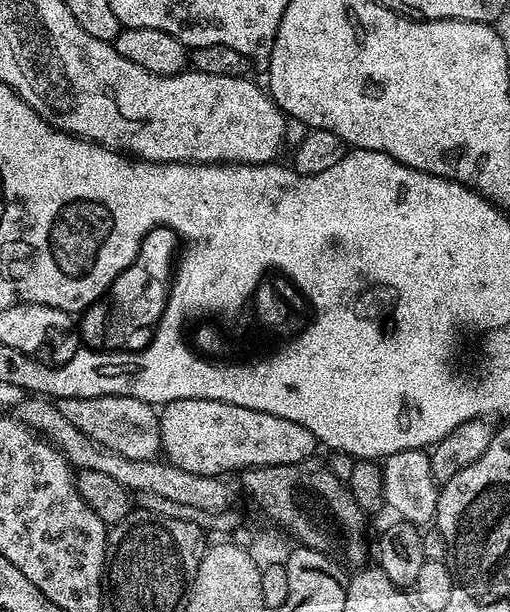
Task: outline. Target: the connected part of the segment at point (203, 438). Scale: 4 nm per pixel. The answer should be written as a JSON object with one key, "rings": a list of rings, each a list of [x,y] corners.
{"rings":[[[182,399],[166,404],[159,416],[161,451],[166,462],[189,473],[226,476],[226,471],[242,472],[249,467],[272,467],[273,465],[293,465],[305,463],[312,458],[317,441],[305,425],[277,417],[273,413],[261,413],[257,409],[245,409],[241,405],[229,405],[225,401],[212,399]]]}

